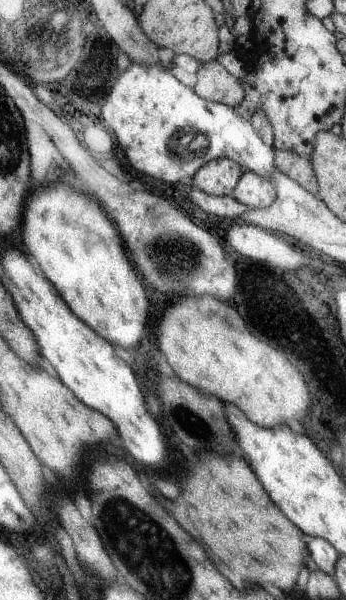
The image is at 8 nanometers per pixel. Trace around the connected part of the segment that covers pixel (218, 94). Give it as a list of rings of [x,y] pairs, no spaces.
[[[216,60],[201,63],[197,76],[193,90],[206,99],[237,108],[246,98],[240,80],[229,74]]]

